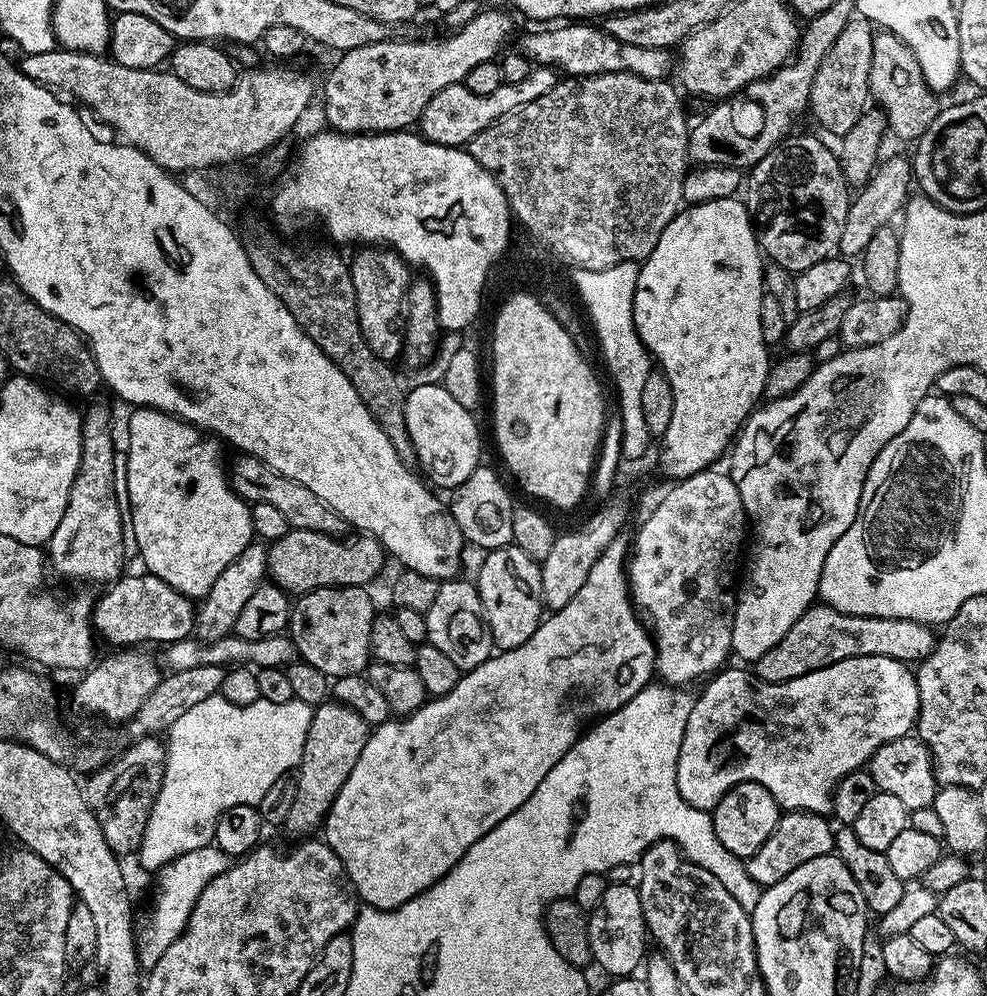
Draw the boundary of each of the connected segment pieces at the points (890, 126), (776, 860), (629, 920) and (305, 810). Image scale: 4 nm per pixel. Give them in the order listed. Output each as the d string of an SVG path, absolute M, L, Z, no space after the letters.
M887 30L877 31L874 38L868 90L871 99L883 111L887 131L891 135L893 132L900 140L919 142L922 134L930 130L930 122L934 122L942 107L941 97L933 92L922 74L922 66L918 66L918 58L914 58L912 51L893 32Z
M785 811L780 817L780 821L774 826L770 838L758 846L758 850L753 856L747 857L748 873L754 882L761 886L777 884L786 878L802 862L810 862L810 858L822 858L833 855L836 847L836 833L833 825L828 825L823 815L818 812L794 812Z
M635 883L611 884L606 894L602 894L602 902L591 909L588 918L590 930L590 950L595 967L609 972L612 978L628 978L633 975L636 967L643 965L646 953L650 948L648 927L642 914L642 898L639 887Z
M325 702L312 713L310 730L306 730L306 746L300 759L300 767L295 773L298 791L294 794L294 806L286 814L282 825L295 838L308 838L323 825L328 816L338 790L350 778L354 762L362 758L362 750L370 735L370 725L346 706L335 702Z

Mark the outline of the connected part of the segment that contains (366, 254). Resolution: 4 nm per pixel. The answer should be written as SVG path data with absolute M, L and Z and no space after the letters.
M364 246L359 251L356 257L351 257L350 267L362 338L366 338L366 346L370 346L378 358L389 362L399 361L404 350L402 313L406 308L410 265L387 246Z

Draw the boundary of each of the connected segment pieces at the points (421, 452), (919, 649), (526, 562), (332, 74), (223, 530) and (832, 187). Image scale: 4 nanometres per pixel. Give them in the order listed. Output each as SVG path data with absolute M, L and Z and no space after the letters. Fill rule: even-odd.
M443 383L420 384L417 388L407 389L406 430L410 430L416 464L424 467L423 475L437 489L457 488L466 482L466 478L470 478L470 474L474 474L476 468L481 467L480 428L476 425L476 419L473 412L466 410L466 406L450 395L450 390L446 390Z
M823 602L813 603L786 630L782 642L771 650L766 650L762 658L754 662L754 675L771 684L790 682L790 678L802 678L814 670L822 670L827 664L842 662L846 658L859 656L885 656L905 662L925 660L936 648L937 633L927 624L902 618L874 618L842 614ZM913 660L913 661L912 661Z
M509 546L506 548L493 548L487 553L488 556L480 564L480 573L474 576L474 583L478 594L482 598L482 610L486 614L486 622L490 626L492 643L501 652L514 650L522 646L538 630L541 620L545 619L546 609L542 598L542 574L540 565L530 554L526 554L521 548Z
M488 6L481 10L473 21L467 22L466 25L448 34L450 36L446 37L445 40L396 40L397 38L389 38L382 42L374 42L370 46L358 46L358 50L350 50L349 52L343 53L337 59L340 61L329 70L328 77L324 80L324 116L328 119L327 127L333 132L346 132L349 134L403 132L411 129L419 121L422 110L426 110L426 102L430 102L430 98L434 98L434 94L438 94L438 90L446 90L446 86L463 84L466 74L470 74L470 70L474 70L474 66L479 66L487 60L496 60L505 51L506 45L504 43L511 38L512 31L516 28L516 24L512 21L511 15L513 16L511 11Z
M137 407L136 412L128 420L128 477L123 477L122 484L128 487L128 496L126 492L126 504L132 507L132 516L130 512L130 536L136 539L136 548L140 551L140 556L144 559L144 564L151 575L162 578L174 590L193 598L203 598L208 595L210 586L214 586L218 574L246 550L246 546L253 543L254 533L252 531L252 510L250 504L240 499L240 495L231 486L229 473L226 471L226 460L220 457L220 448L222 444L217 437L211 434L205 434L201 429L195 428L193 424L187 424L186 421L172 416L169 412L159 412L157 408Z
M789 135L770 149L766 158L758 161L746 176L746 207L752 217L761 253L771 263L793 274L814 266L814 262L829 259L839 249L850 203L850 188L844 179L837 153L833 149L831 152L816 136L796 135Z

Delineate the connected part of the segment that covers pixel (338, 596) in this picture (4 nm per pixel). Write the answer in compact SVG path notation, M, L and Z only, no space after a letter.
M367 587L319 588L293 603L290 635L303 663L322 670L330 678L358 676L367 669L372 655L370 626L378 615L368 591Z

